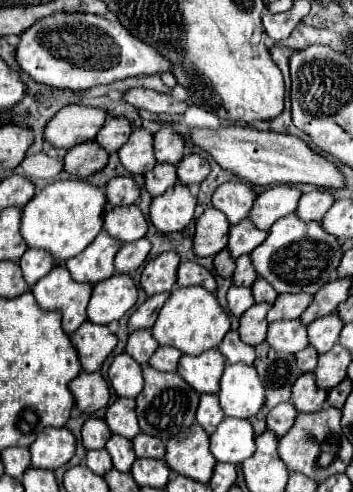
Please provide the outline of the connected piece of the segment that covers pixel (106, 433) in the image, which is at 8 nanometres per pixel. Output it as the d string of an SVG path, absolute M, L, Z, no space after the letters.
M89 418L83 424L81 436L83 436L83 446L87 450L97 450L97 448L105 448L105 444L111 436L111 430L101 418Z

